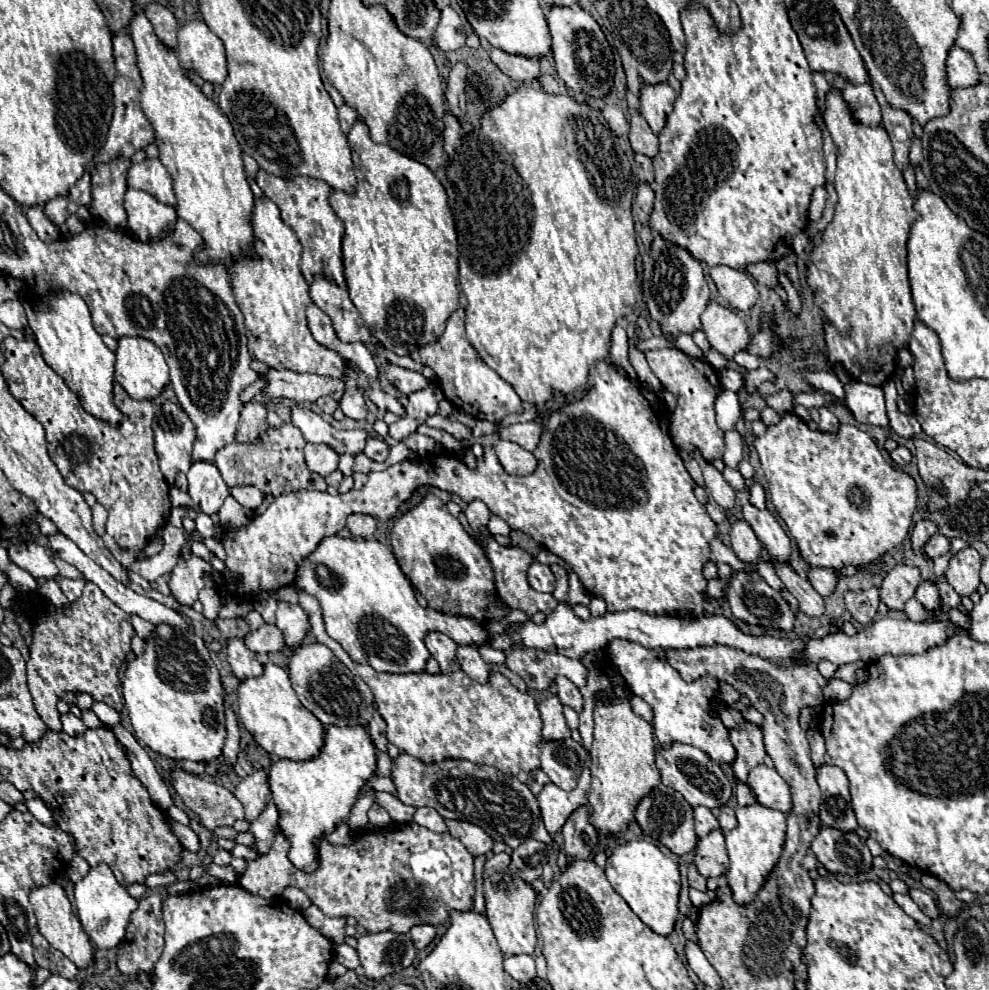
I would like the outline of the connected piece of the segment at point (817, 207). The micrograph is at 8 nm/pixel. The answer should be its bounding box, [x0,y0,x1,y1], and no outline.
[808,186,826,222]

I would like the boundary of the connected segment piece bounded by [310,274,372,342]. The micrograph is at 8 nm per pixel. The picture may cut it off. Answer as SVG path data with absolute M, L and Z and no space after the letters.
M316 274L310 282L310 298L318 308L328 312L342 342L372 342L372 336L364 328L362 316L352 304L346 288L340 288L324 274Z

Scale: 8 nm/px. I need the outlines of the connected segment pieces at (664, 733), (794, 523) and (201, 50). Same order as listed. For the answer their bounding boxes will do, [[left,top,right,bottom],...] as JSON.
[[606,640,736,764],[754,414,916,568],[178,20,226,84]]

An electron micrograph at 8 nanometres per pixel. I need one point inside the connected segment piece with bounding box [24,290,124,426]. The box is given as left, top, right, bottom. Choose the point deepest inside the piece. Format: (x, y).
(71, 347)

